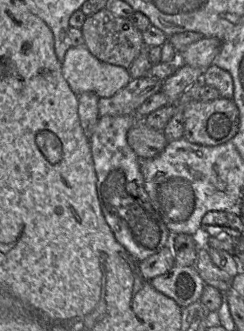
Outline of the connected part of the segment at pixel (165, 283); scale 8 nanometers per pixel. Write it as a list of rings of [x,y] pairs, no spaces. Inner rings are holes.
[[[178,265],[150,282],[158,292],[174,300],[182,309],[200,300],[205,286],[196,267]]]

